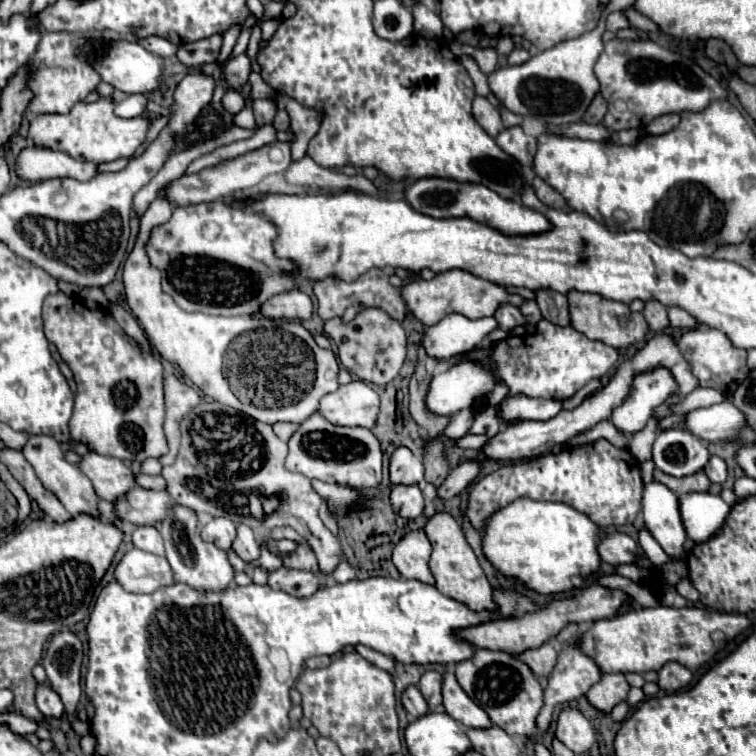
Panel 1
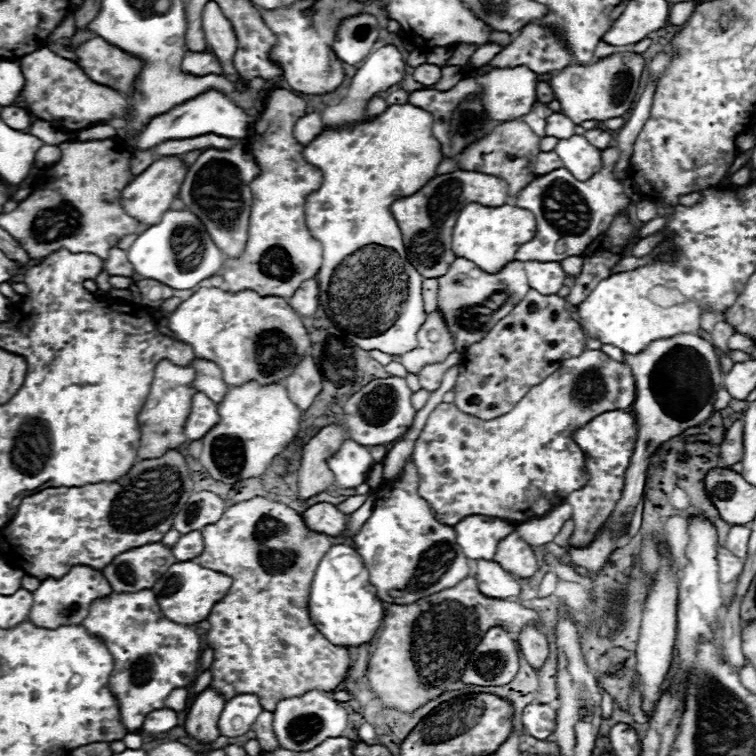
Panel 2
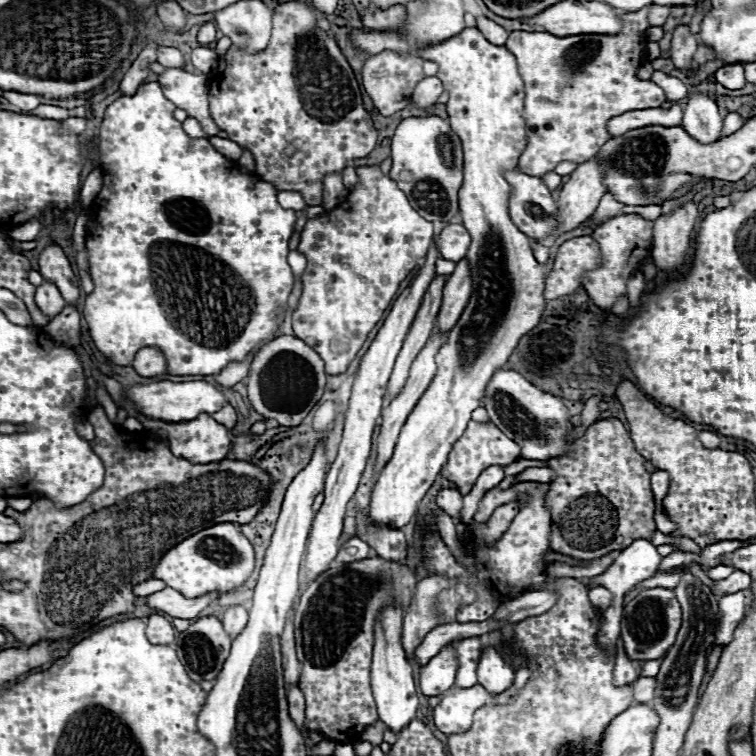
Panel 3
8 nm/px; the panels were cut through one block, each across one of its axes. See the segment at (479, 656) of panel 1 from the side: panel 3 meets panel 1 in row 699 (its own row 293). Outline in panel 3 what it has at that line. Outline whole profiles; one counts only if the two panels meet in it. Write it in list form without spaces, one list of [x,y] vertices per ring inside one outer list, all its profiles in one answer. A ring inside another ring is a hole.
[[[464,28],[462,34],[422,50],[420,54],[424,60],[438,62],[438,78],[442,80],[444,88],[450,94],[450,100],[446,102],[446,112],[450,120],[450,128],[460,136],[462,150],[464,150],[464,184],[460,188],[460,214],[462,224],[468,230],[472,244],[466,252],[466,260],[470,266],[472,276],[472,294],[470,300],[456,322],[456,326],[448,332],[448,342],[438,350],[436,354],[436,374],[410,412],[406,424],[400,430],[394,456],[390,462],[382,468],[374,490],[372,490],[372,502],[368,508],[368,516],[374,524],[388,526],[388,528],[402,528],[406,526],[416,510],[418,502],[424,498],[426,490],[436,480],[442,464],[446,464],[448,454],[454,446],[454,442],[464,434],[466,424],[470,422],[470,414],[474,408],[480,406],[480,400],[484,398],[486,386],[496,370],[500,370],[512,350],[516,348],[518,340],[530,332],[542,312],[544,312],[544,274],[542,264],[536,262],[530,238],[522,234],[514,222],[508,216],[508,196],[510,196],[510,184],[504,180],[502,170],[514,168],[518,164],[518,156],[526,148],[526,126],[522,118],[522,104],[524,104],[524,84],[516,68],[516,58],[502,46],[490,44],[476,28]]]

